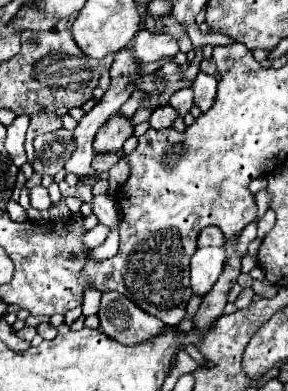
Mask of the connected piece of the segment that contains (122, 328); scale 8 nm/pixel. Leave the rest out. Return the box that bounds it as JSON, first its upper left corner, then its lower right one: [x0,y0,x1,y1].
[98,291,166,345]

